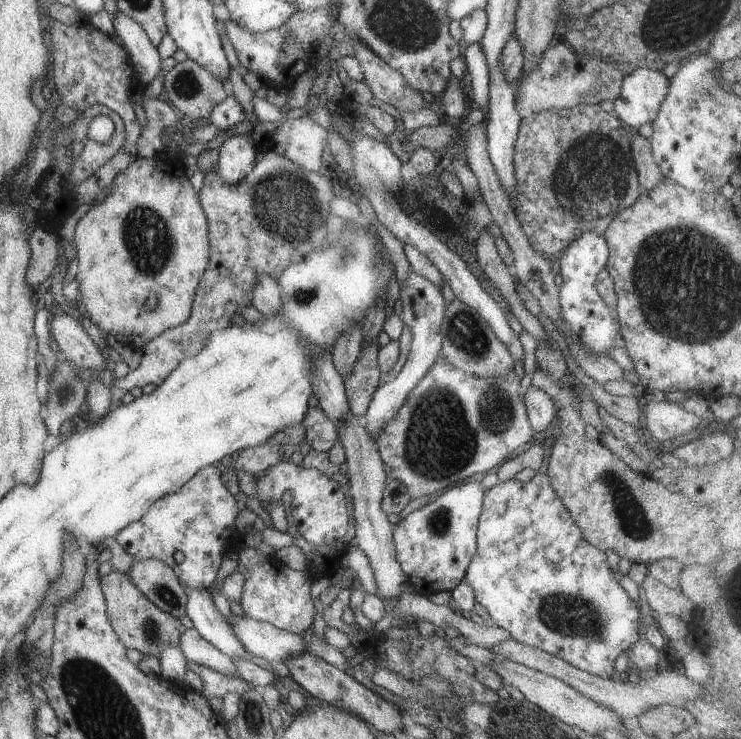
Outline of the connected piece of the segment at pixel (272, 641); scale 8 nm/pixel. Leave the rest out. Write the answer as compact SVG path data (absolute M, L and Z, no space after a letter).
M235 615L231 616L230 626L249 654L269 662L285 662L291 656L301 656L301 652L307 651L303 633L286 632L267 622Z

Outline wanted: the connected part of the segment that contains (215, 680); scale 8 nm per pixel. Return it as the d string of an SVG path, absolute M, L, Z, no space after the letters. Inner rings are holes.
M186 662L185 668L201 678L204 686L204 698L222 698L227 692L241 694L252 689L250 684L245 682L245 680L241 680L237 675L227 678L223 674L217 674L217 672L191 662Z

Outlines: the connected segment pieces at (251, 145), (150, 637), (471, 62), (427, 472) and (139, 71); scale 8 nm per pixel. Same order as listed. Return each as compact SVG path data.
M243 135L227 138L218 148L219 160L215 174L227 186L235 186L253 169L258 146L247 135Z
M109 572L107 576L99 578L99 585L106 603L106 614L113 633L125 649L132 648L144 656L159 657L163 646L177 646L179 636L186 630L179 619L165 614L153 606L143 594L133 586L125 573Z
M475 42L466 47L463 56L465 57L465 68L469 74L469 88L471 88L469 94L477 104L477 108L485 113L489 106L489 66L486 64L481 44Z
M440 358L407 394L395 418L379 430L381 434L377 434L375 446L385 480L401 482L410 499L416 499L442 491L445 486L453 486L458 480L473 474L487 472L493 466L499 467L518 446L538 437L529 426L524 402L519 398L519 381L513 369L505 376L475 378Z
M119 11L112 22L116 36L127 52L137 86L140 90L144 89L159 74L161 56L137 22L133 22Z

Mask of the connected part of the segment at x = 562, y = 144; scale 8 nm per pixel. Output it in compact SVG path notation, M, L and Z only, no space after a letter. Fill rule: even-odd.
M579 104L560 110L541 110L541 112L529 113L526 118L521 118L513 146L512 164L516 186L515 200L513 200L513 204L510 204L510 206L515 208L514 214L516 220L519 222L529 245L533 250L541 252L547 257L560 254L563 249L579 236L579 234L589 232L603 235L607 226L609 226L609 222L611 222L621 210L625 210L625 207L631 206L641 192L631 155L630 136L625 132L625 128L621 126L621 122L615 118L615 116L609 116L609 114L603 112L598 104Z

